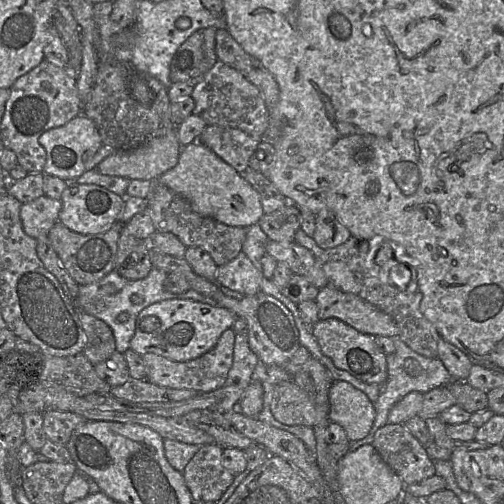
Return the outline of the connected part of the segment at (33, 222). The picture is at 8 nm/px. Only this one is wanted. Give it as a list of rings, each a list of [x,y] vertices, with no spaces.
[[[46,195],[23,203],[20,208],[20,219],[24,232],[35,239],[47,235],[59,221],[61,208],[61,200],[52,199]]]

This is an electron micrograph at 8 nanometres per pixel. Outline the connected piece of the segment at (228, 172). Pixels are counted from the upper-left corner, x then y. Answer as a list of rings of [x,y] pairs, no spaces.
[[[200,140],[183,146],[176,166],[157,180],[188,200],[200,215],[229,226],[248,228],[264,215],[258,192]]]

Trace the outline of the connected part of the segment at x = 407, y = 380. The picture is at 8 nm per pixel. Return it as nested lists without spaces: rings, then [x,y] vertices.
[[[399,336],[392,339],[395,345],[395,351],[387,355],[387,379],[379,385],[379,397],[374,404],[376,417],[373,426],[365,438],[349,443],[350,452],[355,451],[363,445],[372,444],[376,431],[387,424],[390,410],[404,396],[410,392],[424,394],[436,387],[446,386],[453,381],[452,376],[438,357],[428,358],[414,352]]]

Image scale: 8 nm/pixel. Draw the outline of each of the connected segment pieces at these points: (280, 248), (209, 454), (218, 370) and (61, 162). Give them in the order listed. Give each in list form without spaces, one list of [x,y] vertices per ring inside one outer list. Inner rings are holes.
[[[269,240],[265,251],[276,261],[285,263],[296,275],[306,275],[316,261],[310,250],[296,242],[279,243]]]
[[[202,445],[186,465],[183,476],[194,501],[216,503],[232,485],[235,476],[223,466],[223,447]]]
[[[233,329],[225,330],[215,346],[203,355],[185,362],[173,361],[155,353],[142,355],[146,367],[146,380],[159,387],[188,389],[198,393],[215,391],[224,386],[233,364],[236,333]]]
[[[80,113],[63,126],[45,131],[39,143],[46,151],[44,174],[59,177],[66,182],[74,182],[86,171],[87,162],[103,145],[96,125],[84,113]]]

